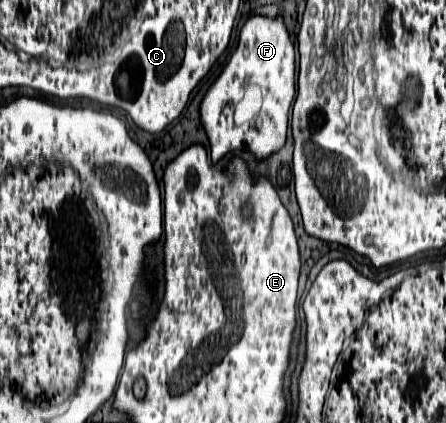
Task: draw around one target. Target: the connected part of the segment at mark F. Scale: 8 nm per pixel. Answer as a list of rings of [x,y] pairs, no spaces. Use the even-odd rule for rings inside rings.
[[[253,16],[245,22],[245,26],[241,28],[239,34],[239,44],[229,60],[229,64],[223,68],[221,76],[211,84],[211,88],[207,90],[203,102],[201,102],[201,122],[205,126],[205,132],[209,136],[209,144],[213,146],[213,162],[219,162],[223,156],[233,154],[237,150],[243,148],[243,142],[247,144],[247,148],[257,156],[257,158],[267,158],[269,154],[277,152],[283,148],[285,138],[287,138],[287,126],[289,126],[289,114],[295,102],[295,48],[293,42],[289,38],[289,32],[285,30],[285,24],[281,18],[265,18],[265,16]],[[247,86],[259,86],[263,92],[263,106],[259,110],[259,114],[255,116],[253,122],[245,124],[245,126],[237,126],[233,120],[233,110],[239,104],[239,100],[243,98],[243,92]]]

